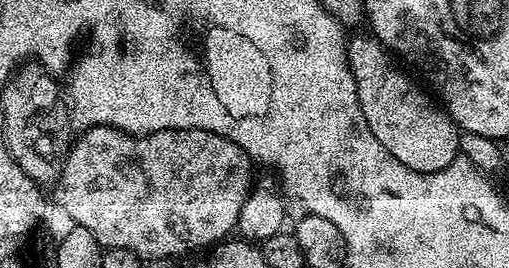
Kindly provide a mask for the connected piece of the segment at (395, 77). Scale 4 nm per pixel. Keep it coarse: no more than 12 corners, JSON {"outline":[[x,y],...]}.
{"outline":[[373,35],[346,61],[374,137],[408,170],[459,159],[459,129]]}

